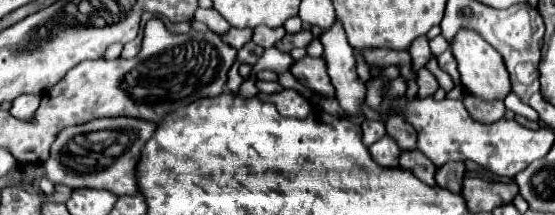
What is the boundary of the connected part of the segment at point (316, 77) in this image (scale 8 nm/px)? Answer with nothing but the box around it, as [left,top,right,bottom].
[291,57,337,97]

